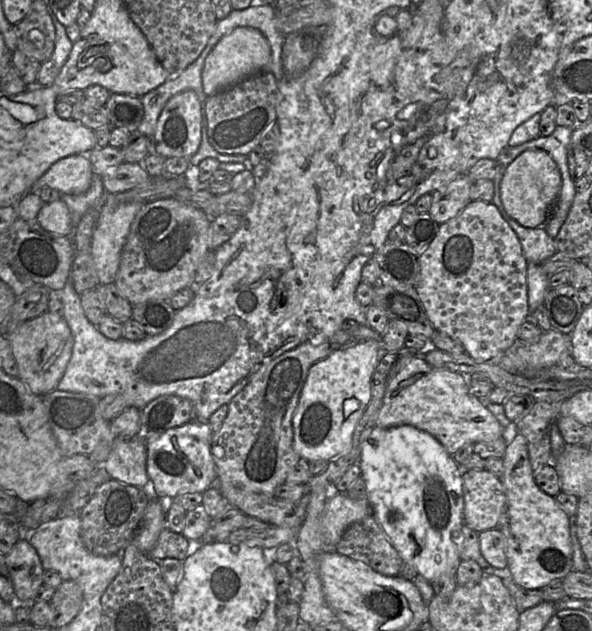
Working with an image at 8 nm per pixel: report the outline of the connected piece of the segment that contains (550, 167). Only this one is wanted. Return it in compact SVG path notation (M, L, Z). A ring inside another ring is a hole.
M530 149L517 156L506 168L501 181L501 201L507 214L525 228L544 226L562 187L561 173L544 150Z

